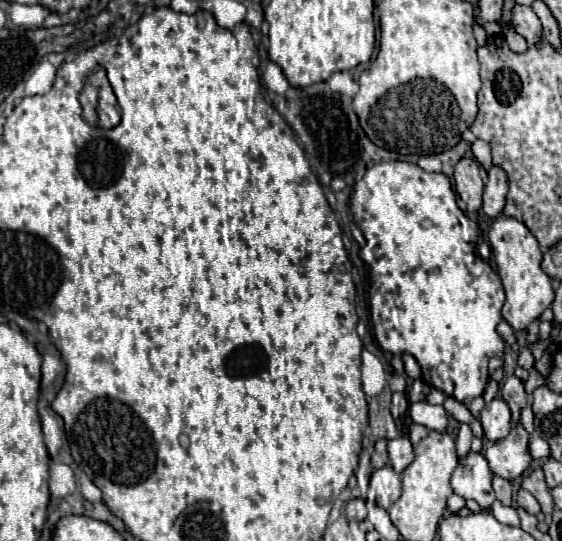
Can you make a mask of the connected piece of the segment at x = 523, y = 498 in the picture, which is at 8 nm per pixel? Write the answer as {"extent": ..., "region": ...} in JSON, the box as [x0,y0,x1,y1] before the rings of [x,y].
{"extent":[516,488,540,516],"region":[[[524,488],[518,490],[518,494],[516,494],[516,504],[522,506],[526,512],[530,512],[530,514],[534,514],[534,516],[540,512],[538,500],[536,500],[528,490],[524,490]]]}

